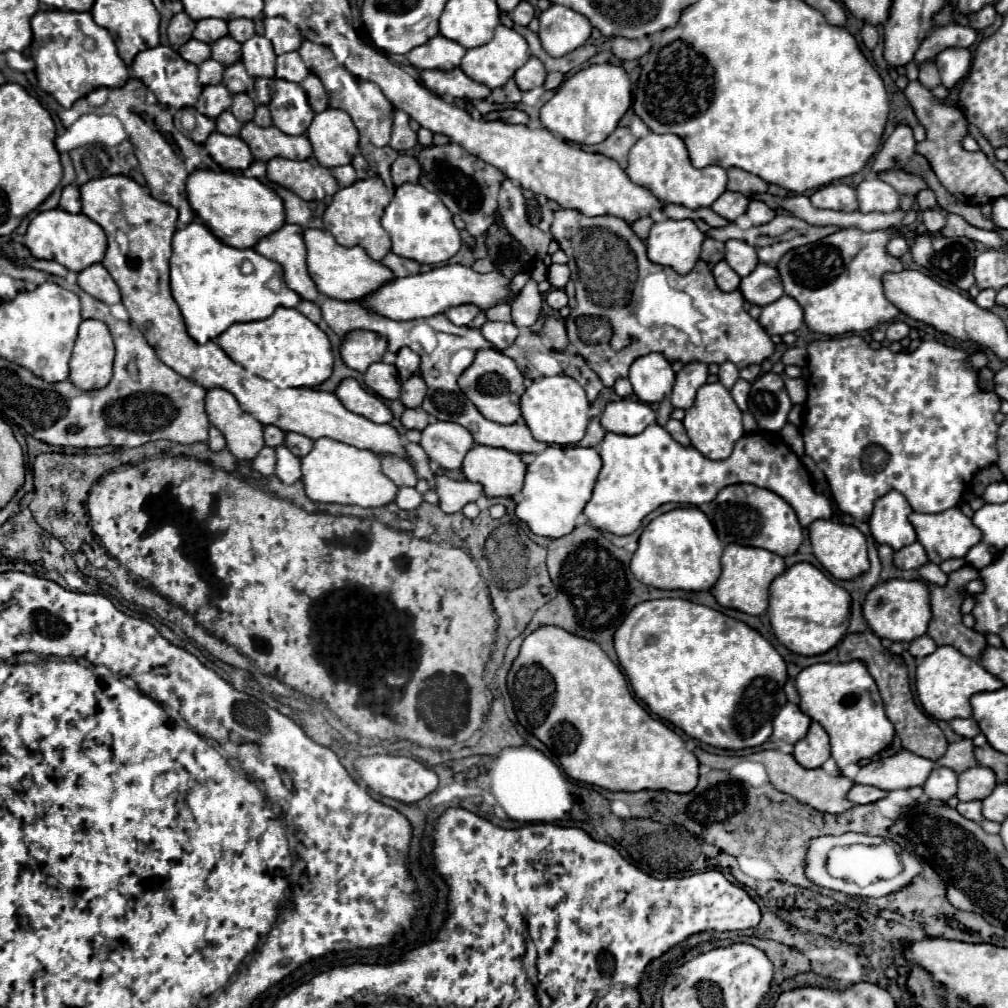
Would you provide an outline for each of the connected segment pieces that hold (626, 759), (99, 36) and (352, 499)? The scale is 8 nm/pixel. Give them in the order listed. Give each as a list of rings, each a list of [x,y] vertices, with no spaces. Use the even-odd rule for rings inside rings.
[[[543,625],[525,637],[517,659],[507,673],[507,689],[513,699],[517,721],[545,743],[559,759],[563,771],[573,781],[597,785],[609,791],[641,791],[665,789],[673,793],[689,793],[699,779],[699,761],[687,751],[683,739],[663,721],[653,719],[631,695],[625,675],[589,639],[575,637],[561,627]]]
[[[39,11],[31,19],[31,29],[31,57],[35,61],[39,87],[53,95],[65,109],[97,87],[121,87],[129,79],[129,69],[117,55],[113,37],[107,29],[95,25],[91,13]]]
[[[321,437],[313,441],[313,449],[301,457],[301,483],[305,495],[315,503],[339,503],[359,507],[381,507],[395,499],[397,485],[381,473],[379,459],[373,451]]]

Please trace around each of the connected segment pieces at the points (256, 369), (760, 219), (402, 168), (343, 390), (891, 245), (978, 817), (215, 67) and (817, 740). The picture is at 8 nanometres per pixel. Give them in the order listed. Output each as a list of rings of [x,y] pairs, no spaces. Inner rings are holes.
[[[277,307],[275,313],[265,321],[251,321],[251,323],[233,323],[227,331],[223,331],[217,337],[217,345],[239,365],[243,365],[249,373],[275,381],[279,387],[317,387],[331,375],[333,367],[333,353],[329,337],[305,315],[301,315],[297,309]]]
[[[751,199],[749,209],[747,209],[747,217],[753,221],[753,225],[765,225],[775,217],[775,211],[769,205],[765,205],[763,201]]]
[[[399,155],[391,165],[391,177],[397,187],[403,183],[419,183],[419,175],[421,167],[411,155]]]
[[[343,379],[335,395],[351,413],[357,413],[373,423],[389,423],[393,419],[383,401],[375,393],[367,393],[355,379]]]
[[[893,237],[893,239],[887,243],[885,249],[887,249],[889,255],[893,255],[893,257],[901,257],[901,255],[905,255],[905,253],[909,251],[909,243],[907,243],[905,237]]]
[[[981,801],[959,803],[959,805],[957,805],[957,811],[959,811],[963,817],[967,817],[967,819],[971,819],[971,821],[975,821],[975,823],[981,823],[981,821],[983,821],[983,815],[981,815]]]
[[[207,59],[199,65],[199,83],[201,85],[219,85],[223,71],[225,71],[225,67],[219,61]]]
[[[811,723],[807,735],[793,745],[795,761],[805,769],[821,767],[829,757],[829,737],[819,723]]]

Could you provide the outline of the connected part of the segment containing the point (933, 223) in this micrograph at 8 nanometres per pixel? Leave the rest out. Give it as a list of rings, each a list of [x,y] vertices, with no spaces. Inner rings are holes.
[[[927,209],[927,211],[921,213],[921,217],[923,217],[923,225],[925,225],[925,229],[927,229],[929,233],[941,231],[941,229],[945,227],[945,223],[947,223],[945,215],[943,215],[939,209]]]

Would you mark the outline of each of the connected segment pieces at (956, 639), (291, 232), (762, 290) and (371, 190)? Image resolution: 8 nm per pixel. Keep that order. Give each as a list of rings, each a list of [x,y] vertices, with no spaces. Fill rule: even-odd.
[[[965,565],[953,573],[949,573],[949,583],[945,587],[937,587],[937,585],[931,585],[931,609],[933,609],[933,617],[929,621],[929,631],[927,635],[937,643],[937,645],[951,645],[955,649],[959,649],[963,655],[971,657],[971,659],[981,659],[983,651],[987,649],[987,641],[985,641],[985,635],[973,631],[973,629],[967,629],[963,623],[961,623],[961,613],[959,613],[959,607],[963,603],[963,597],[961,597],[961,591],[965,589],[965,585],[971,581],[971,579],[977,579],[979,577],[979,571],[971,565]]]
[[[285,223],[281,229],[259,239],[259,243],[253,249],[263,257],[283,265],[285,271],[283,277],[289,289],[297,291],[307,301],[317,299],[319,291],[307,273],[307,263],[305,263],[307,251],[303,243],[303,229],[299,225]]]
[[[759,263],[753,273],[741,279],[739,291],[751,305],[765,307],[783,295],[783,283],[775,267]]]
[[[379,177],[355,181],[355,185],[343,187],[333,195],[331,205],[325,209],[323,225],[325,229],[329,229],[329,233],[335,237],[339,245],[343,247],[359,245],[367,251],[371,259],[381,261],[391,251],[391,239],[387,231],[381,227],[381,215],[389,205],[389,201],[391,201],[391,195]]]

